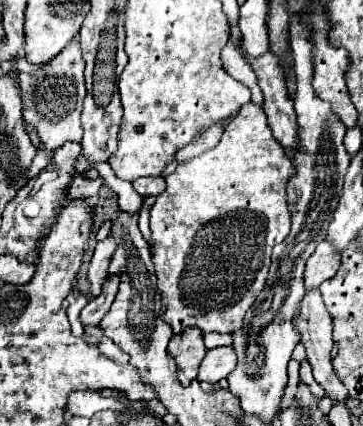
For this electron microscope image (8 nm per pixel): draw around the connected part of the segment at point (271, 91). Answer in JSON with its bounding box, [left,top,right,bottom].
[238,40,300,154]

